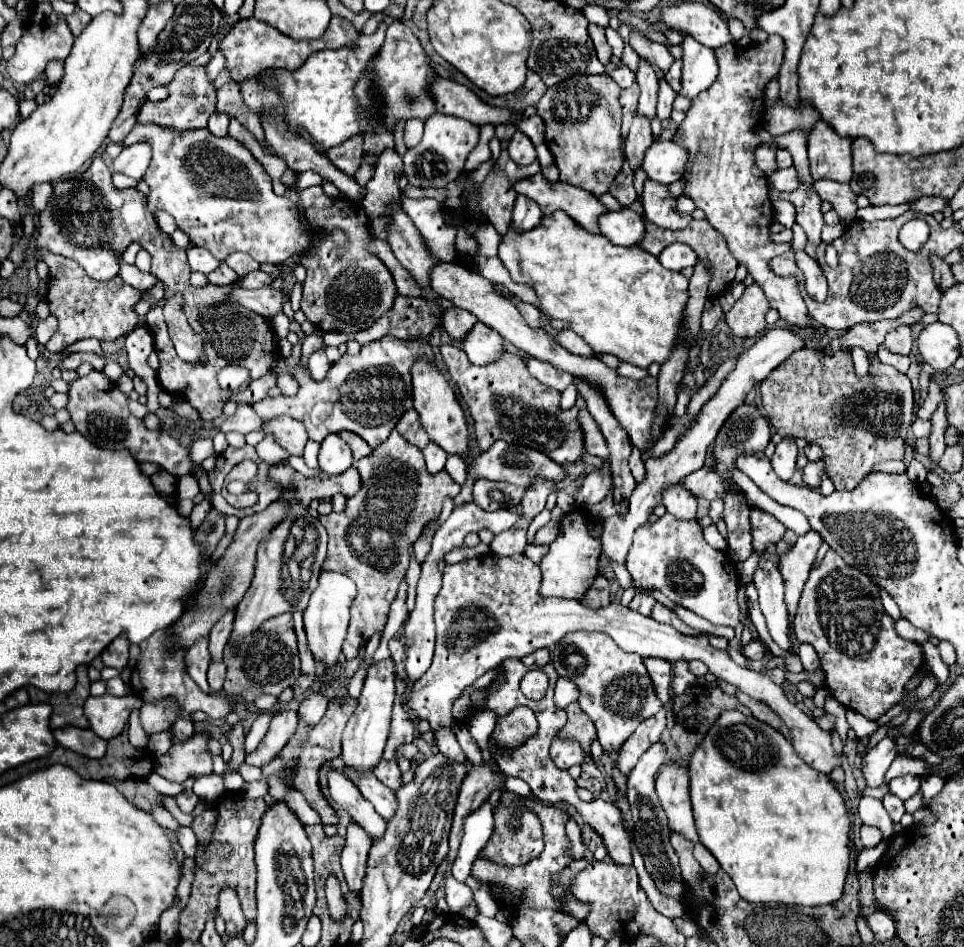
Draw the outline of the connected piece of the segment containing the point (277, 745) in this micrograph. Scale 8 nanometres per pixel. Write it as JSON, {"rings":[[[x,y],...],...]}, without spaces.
{"rings":[[[280,711],[274,715],[268,733],[260,741],[258,749],[246,755],[246,763],[254,767],[264,767],[272,757],[276,757],[287,745],[298,727],[298,713],[296,711]]]}

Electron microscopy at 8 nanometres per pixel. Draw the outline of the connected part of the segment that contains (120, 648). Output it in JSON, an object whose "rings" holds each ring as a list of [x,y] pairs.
{"rings":[[[116,637],[116,641],[112,641],[112,645],[108,645],[108,649],[104,649],[104,653],[100,655],[106,667],[114,667],[114,669],[126,669],[128,665],[128,649],[130,643],[126,637]]]}

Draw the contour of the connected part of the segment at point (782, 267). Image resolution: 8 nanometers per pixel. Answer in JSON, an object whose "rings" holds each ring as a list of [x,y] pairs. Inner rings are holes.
{"rings":[[[788,251],[788,253],[780,255],[780,257],[774,257],[774,259],[770,261],[770,269],[772,269],[772,271],[774,271],[774,273],[777,275],[793,275],[797,278],[799,289],[802,295],[802,291],[806,293],[804,288],[804,280],[799,269],[795,267],[796,265],[794,265],[794,253],[792,253],[792,251]]]}

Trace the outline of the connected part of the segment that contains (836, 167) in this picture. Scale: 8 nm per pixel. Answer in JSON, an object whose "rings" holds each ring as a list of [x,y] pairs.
{"rings":[[[822,119],[816,121],[808,135],[808,159],[814,181],[832,179],[848,183],[852,179],[850,145],[850,137],[840,137]]]}

